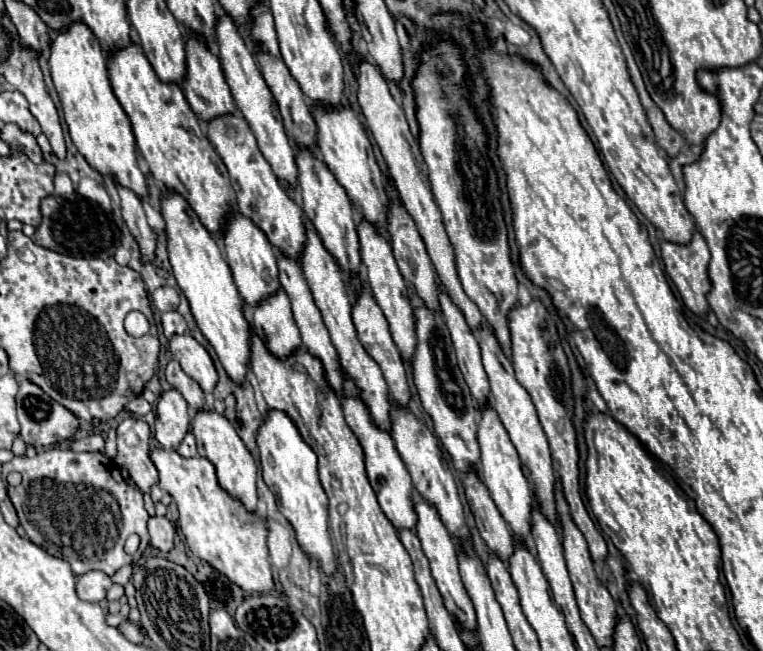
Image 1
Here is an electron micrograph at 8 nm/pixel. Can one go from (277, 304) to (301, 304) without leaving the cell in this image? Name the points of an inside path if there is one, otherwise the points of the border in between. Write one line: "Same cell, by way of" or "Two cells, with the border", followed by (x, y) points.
Two cells, with the border (281, 288), (283, 288), (290, 300), (294, 321), (296, 321), (296, 325), (300, 330), (302, 347)

